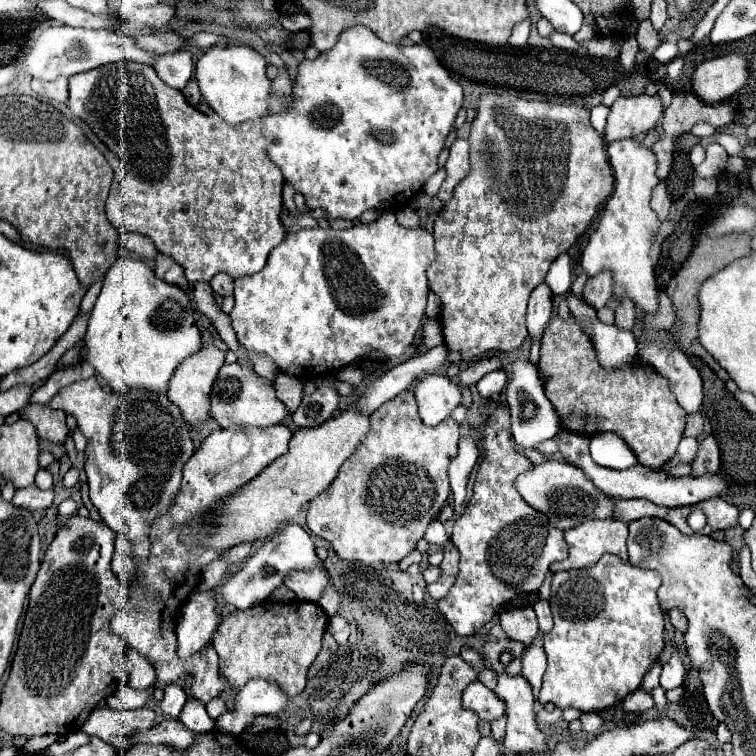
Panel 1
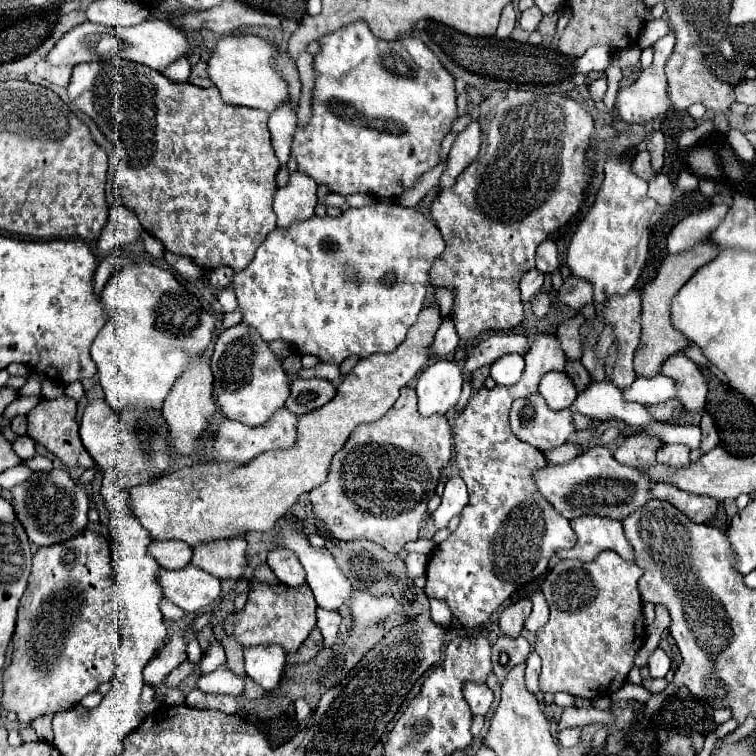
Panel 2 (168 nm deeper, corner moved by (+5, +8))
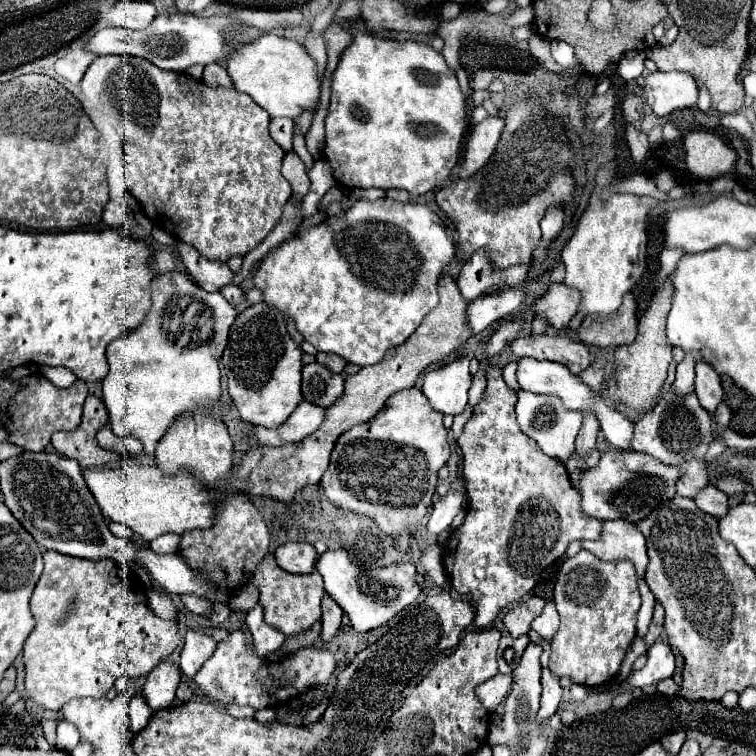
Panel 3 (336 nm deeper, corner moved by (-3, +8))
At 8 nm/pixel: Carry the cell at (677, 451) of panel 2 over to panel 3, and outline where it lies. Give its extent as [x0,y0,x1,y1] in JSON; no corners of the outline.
[677,460,709,498]

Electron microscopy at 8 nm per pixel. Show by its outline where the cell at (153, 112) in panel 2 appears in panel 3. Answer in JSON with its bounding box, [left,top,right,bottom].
[81,54,293,262]

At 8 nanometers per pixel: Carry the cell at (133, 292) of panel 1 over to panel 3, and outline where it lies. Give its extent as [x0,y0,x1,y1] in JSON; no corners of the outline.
[103,272,237,456]

